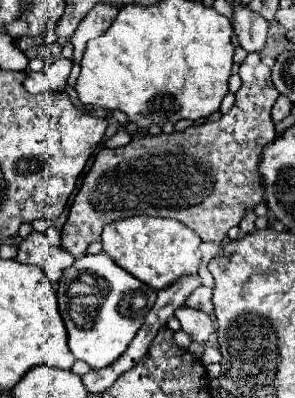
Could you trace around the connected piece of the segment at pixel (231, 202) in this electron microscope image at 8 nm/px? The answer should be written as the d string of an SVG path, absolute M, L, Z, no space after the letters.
M249 53L247 59L241 63L239 71L241 71L241 81L243 81L243 85L241 85L241 89L235 93L235 105L233 105L231 111L225 113L219 121L209 121L207 125L193 125L193 127L187 127L187 129L181 131L181 133L175 131L175 133L171 133L171 135L159 133L159 135L147 135L147 137L133 137L133 139L131 139L125 147L121 147L121 149L107 149L107 147L103 147L103 149L95 155L95 161L93 161L89 173L85 175L83 185L81 185L81 189L79 189L75 201L73 201L73 207L71 207L71 211L69 211L69 219L67 219L67 223L65 223L63 231L61 231L61 239L63 239L61 247L67 249L73 257L81 257L81 255L85 255L85 249L87 249L89 243L101 239L101 231L103 231L103 227L105 227L107 223L117 221L117 219L123 219L123 217L131 217L131 215L151 215L151 217L171 217L171 219L177 219L177 221L185 223L189 229L193 229L193 231L201 237L201 241L221 241L221 239L227 235L227 231L229 231L231 227L239 225L241 219L243 219L249 211L253 211L253 209L263 201L263 189L261 189L257 165L259 165L259 155L261 155L263 145L267 145L269 141L273 141L275 135L277 135L277 133L275 133L275 123L273 123L273 119L271 119L271 107L273 107L275 99L279 97L279 91L275 89L275 85L273 85L273 81L271 81L271 71L269 71L269 67L265 67L265 65L261 63L261 59L259 59L257 53Z

